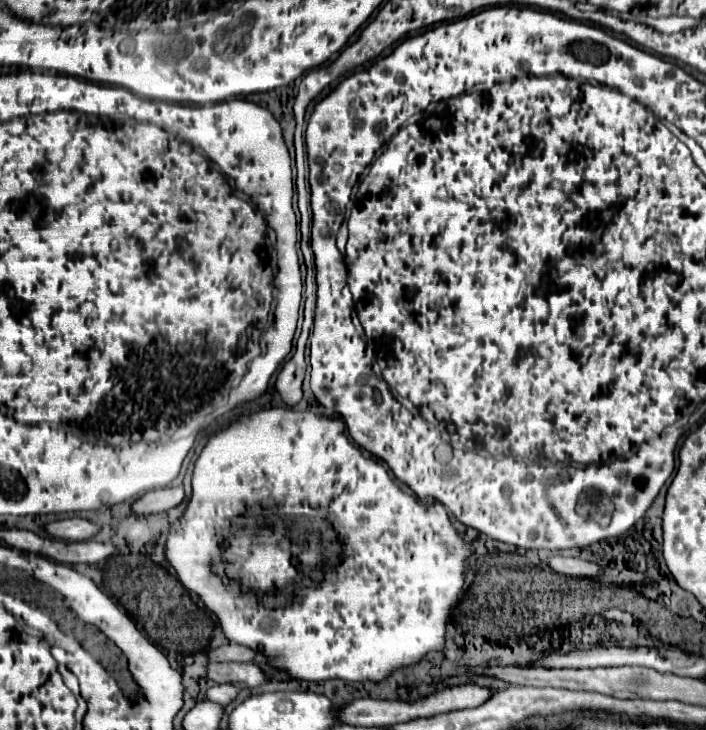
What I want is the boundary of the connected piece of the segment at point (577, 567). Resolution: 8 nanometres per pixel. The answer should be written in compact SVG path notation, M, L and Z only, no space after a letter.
M550 557L550 567L562 575L570 575L570 577L588 577L594 579L602 573L602 567L590 561L582 561L576 557Z

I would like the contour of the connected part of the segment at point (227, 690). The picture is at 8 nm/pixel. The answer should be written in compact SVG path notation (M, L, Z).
M222 683L222 685L214 685L208 689L206 693L206 699L210 701L216 701L216 703L222 703L222 705L230 705L236 697L238 697L238 687L236 685L230 685L230 683Z

